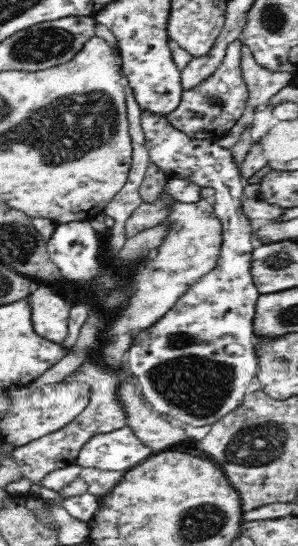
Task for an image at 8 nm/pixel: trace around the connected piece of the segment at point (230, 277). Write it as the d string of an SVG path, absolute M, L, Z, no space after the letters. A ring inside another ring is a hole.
M141 111L140 120L150 161L162 169L166 176L186 179L201 188L214 187L213 208L221 221L223 231L222 247L216 267L191 285L188 291L178 298L174 307L156 323L138 332L127 352L125 367L135 379L145 400L156 412L170 415L170 418L182 422L183 425L204 427L235 411L249 391L261 389L256 377L259 367L258 357L255 355L257 337L252 329L256 301L261 293L250 273L252 251L257 244L252 235L250 219L242 210L242 191L245 183L228 148L220 147L218 142L196 140L182 134L167 122L167 115Z

